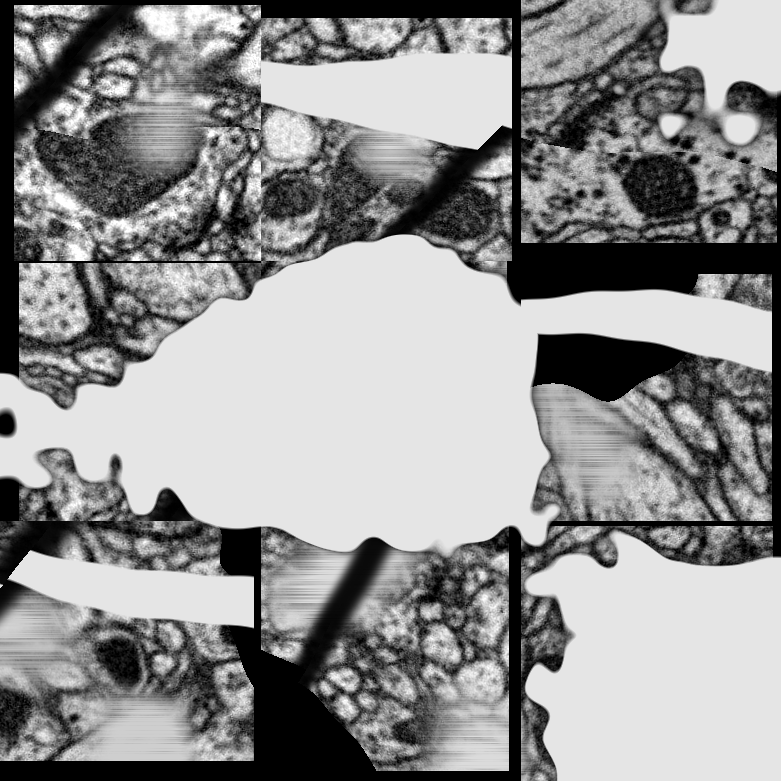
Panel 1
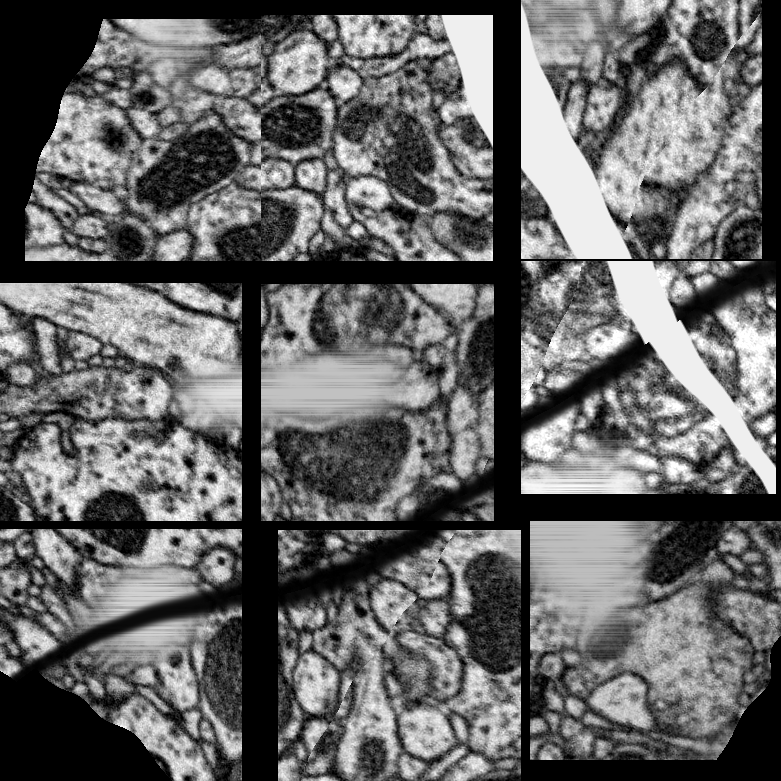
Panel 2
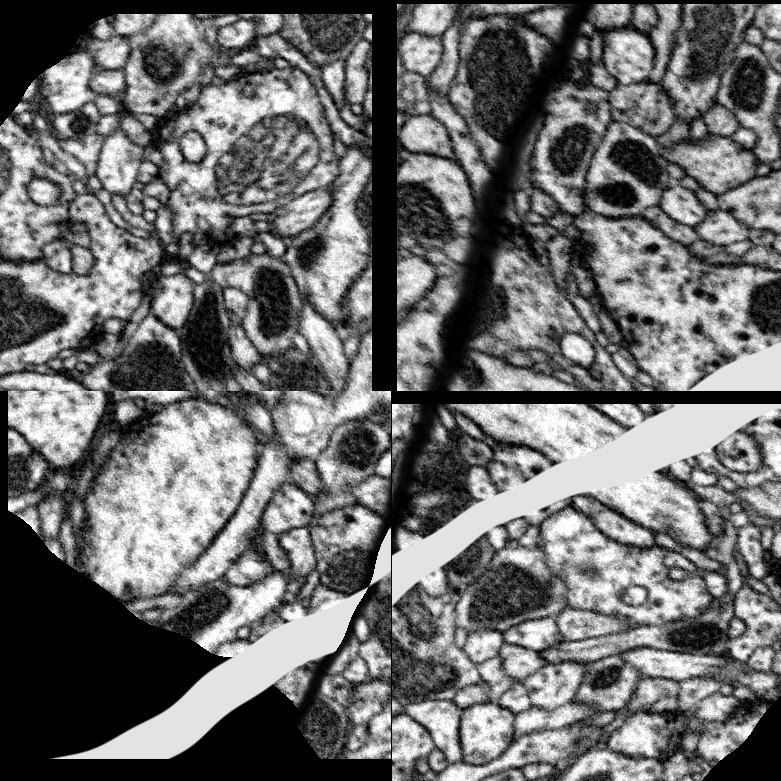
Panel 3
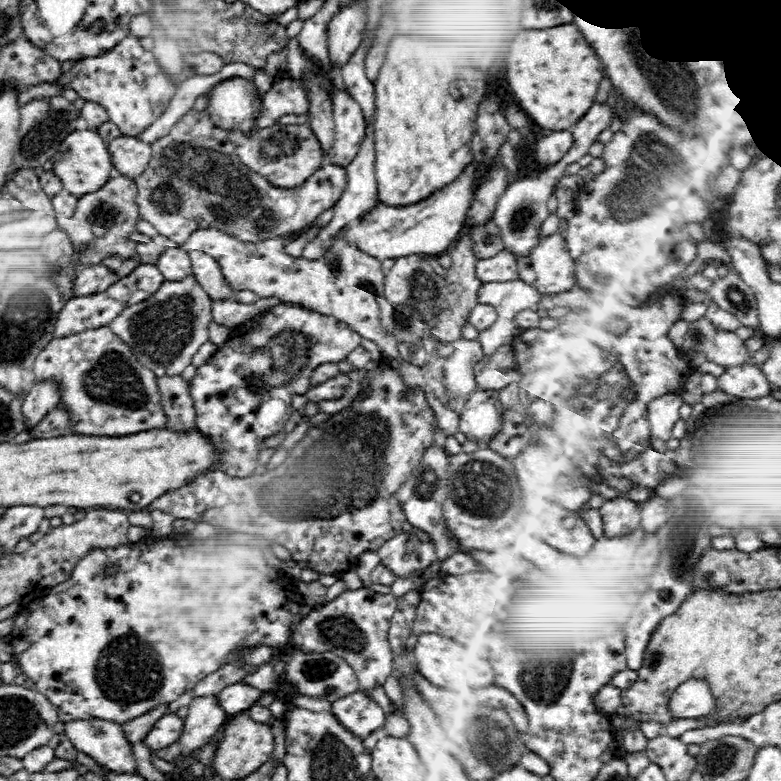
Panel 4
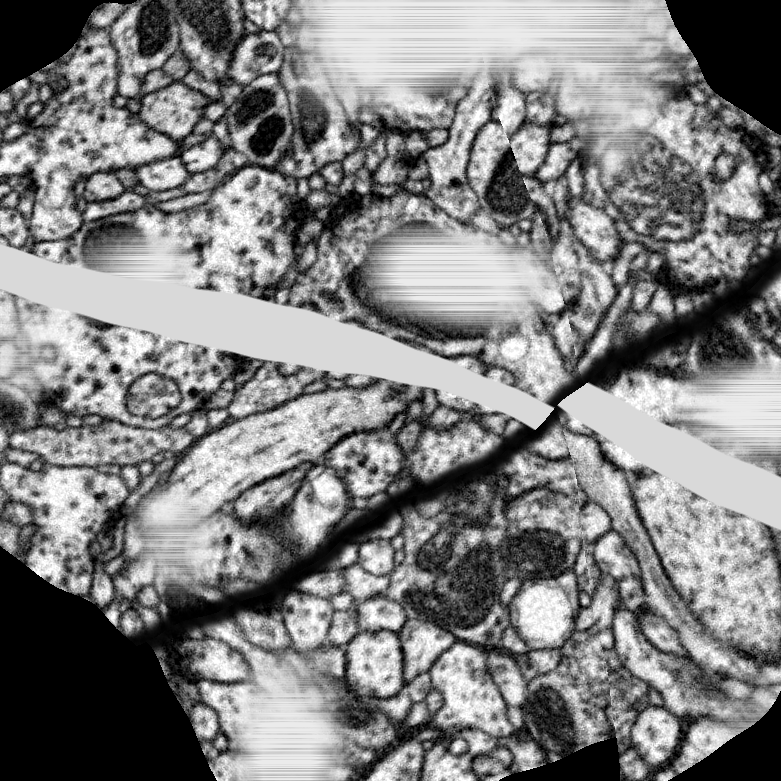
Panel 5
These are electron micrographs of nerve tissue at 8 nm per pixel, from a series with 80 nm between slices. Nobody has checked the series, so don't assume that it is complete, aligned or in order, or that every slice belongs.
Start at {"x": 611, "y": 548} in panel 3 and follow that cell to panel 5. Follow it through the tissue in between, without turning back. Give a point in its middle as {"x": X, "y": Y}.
{"x": 223, "y": 546}

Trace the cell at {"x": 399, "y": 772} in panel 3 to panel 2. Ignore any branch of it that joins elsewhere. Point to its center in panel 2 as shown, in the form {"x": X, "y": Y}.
{"x": 370, "y": 19}

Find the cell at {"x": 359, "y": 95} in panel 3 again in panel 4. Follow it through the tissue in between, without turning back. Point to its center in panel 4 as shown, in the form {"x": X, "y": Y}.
{"x": 619, "y": 515}

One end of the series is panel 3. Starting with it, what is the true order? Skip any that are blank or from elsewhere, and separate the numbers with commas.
3, 5, 1, 4, 2

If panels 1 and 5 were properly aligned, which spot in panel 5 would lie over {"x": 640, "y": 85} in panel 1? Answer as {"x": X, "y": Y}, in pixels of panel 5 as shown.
{"x": 169, "y": 414}

